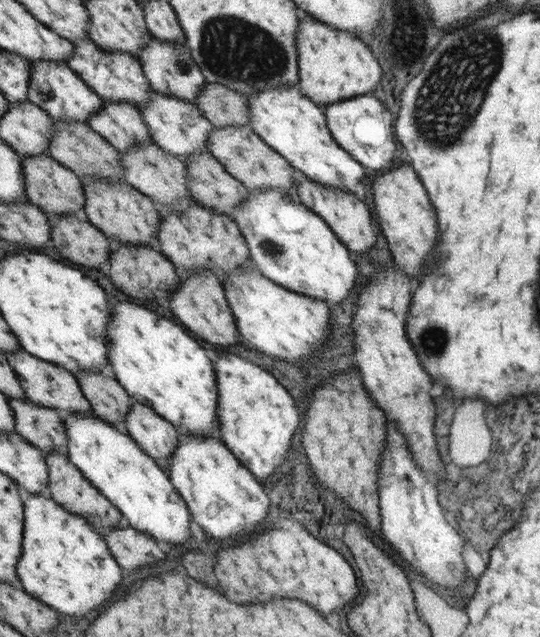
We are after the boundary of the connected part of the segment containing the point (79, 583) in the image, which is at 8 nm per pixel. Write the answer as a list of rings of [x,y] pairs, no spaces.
[[[31,494],[25,502],[27,530],[25,531],[25,553],[20,560],[19,575],[21,586],[48,603],[52,608],[68,616],[88,616],[94,610],[100,610],[108,602],[114,600],[116,592],[124,582],[123,566],[112,552],[111,545],[105,535],[95,531],[94,525],[86,516],[80,516],[71,509],[60,504],[58,500],[47,494]]]

